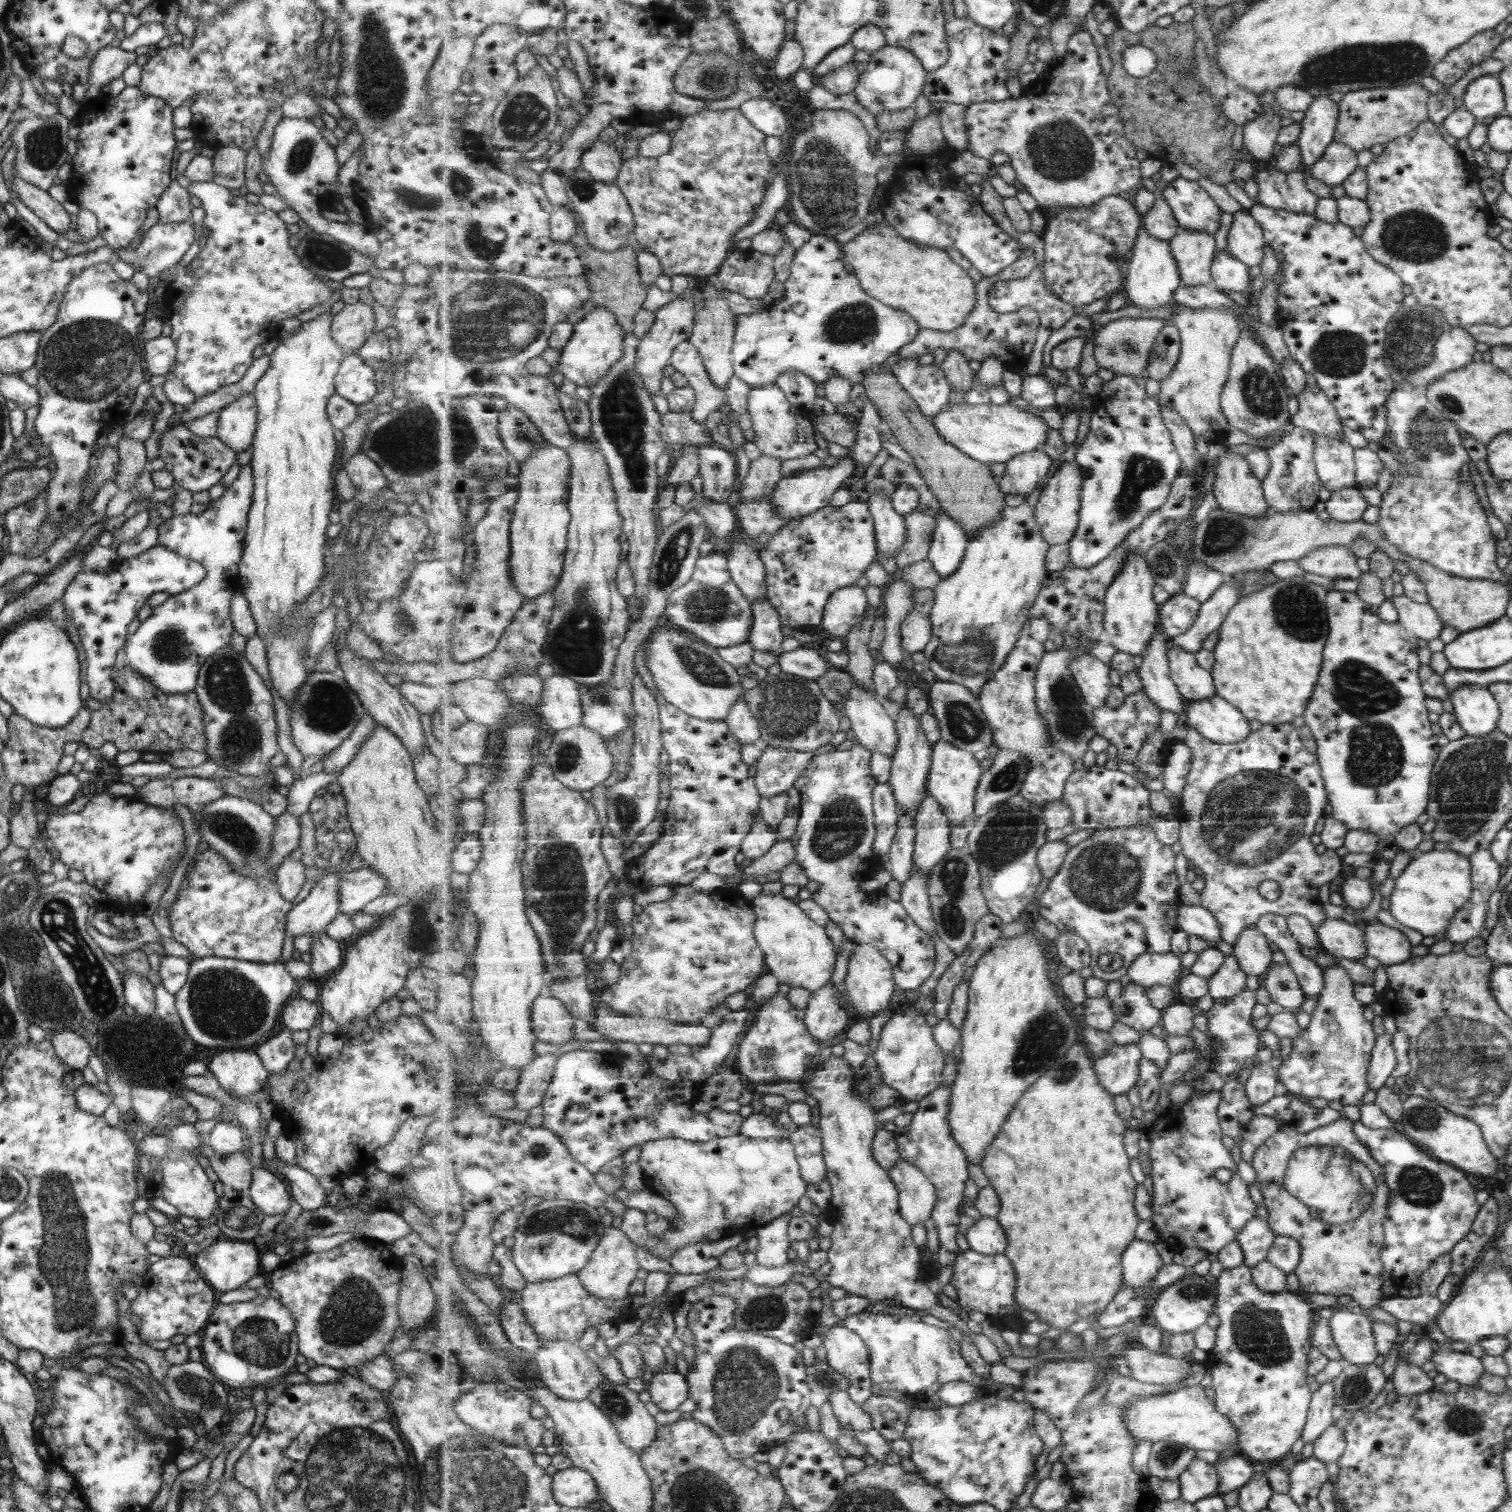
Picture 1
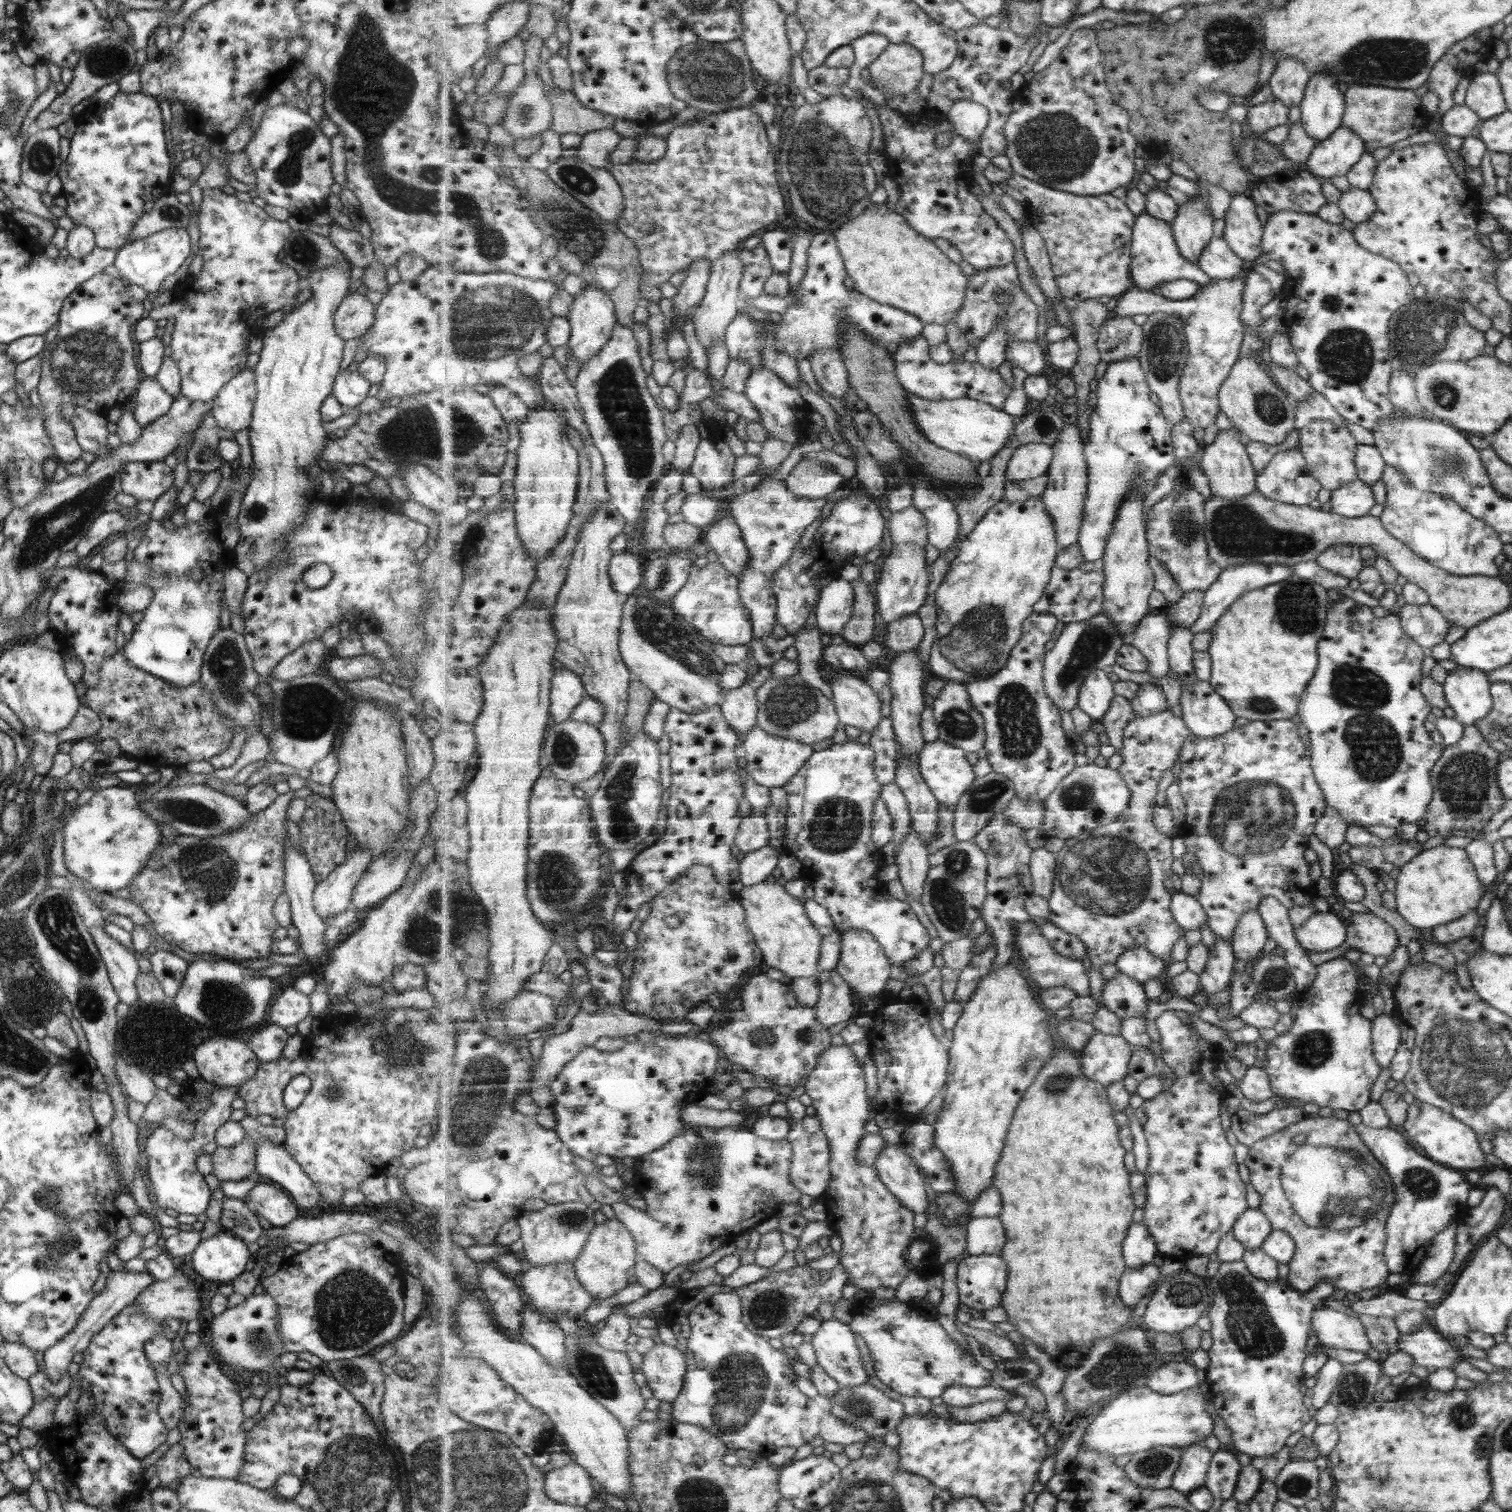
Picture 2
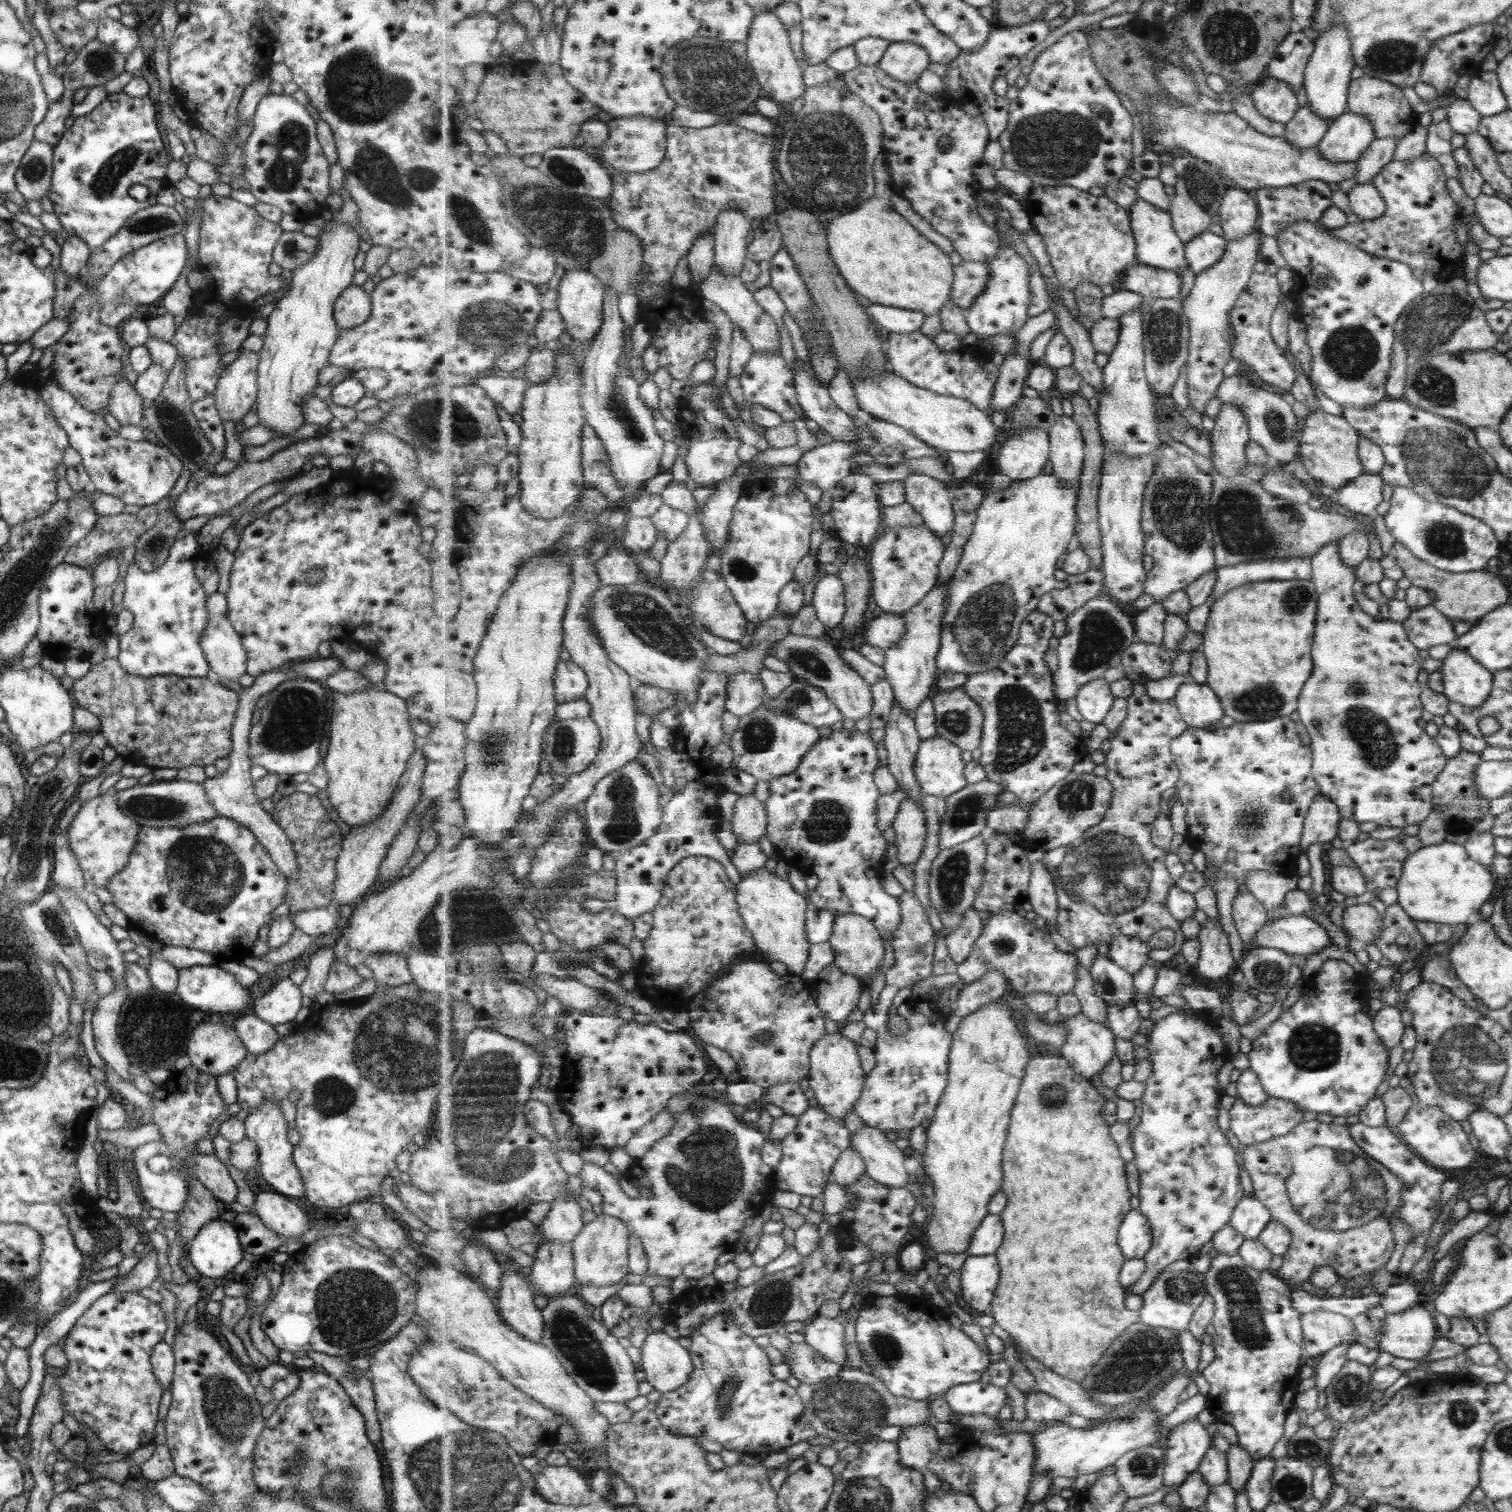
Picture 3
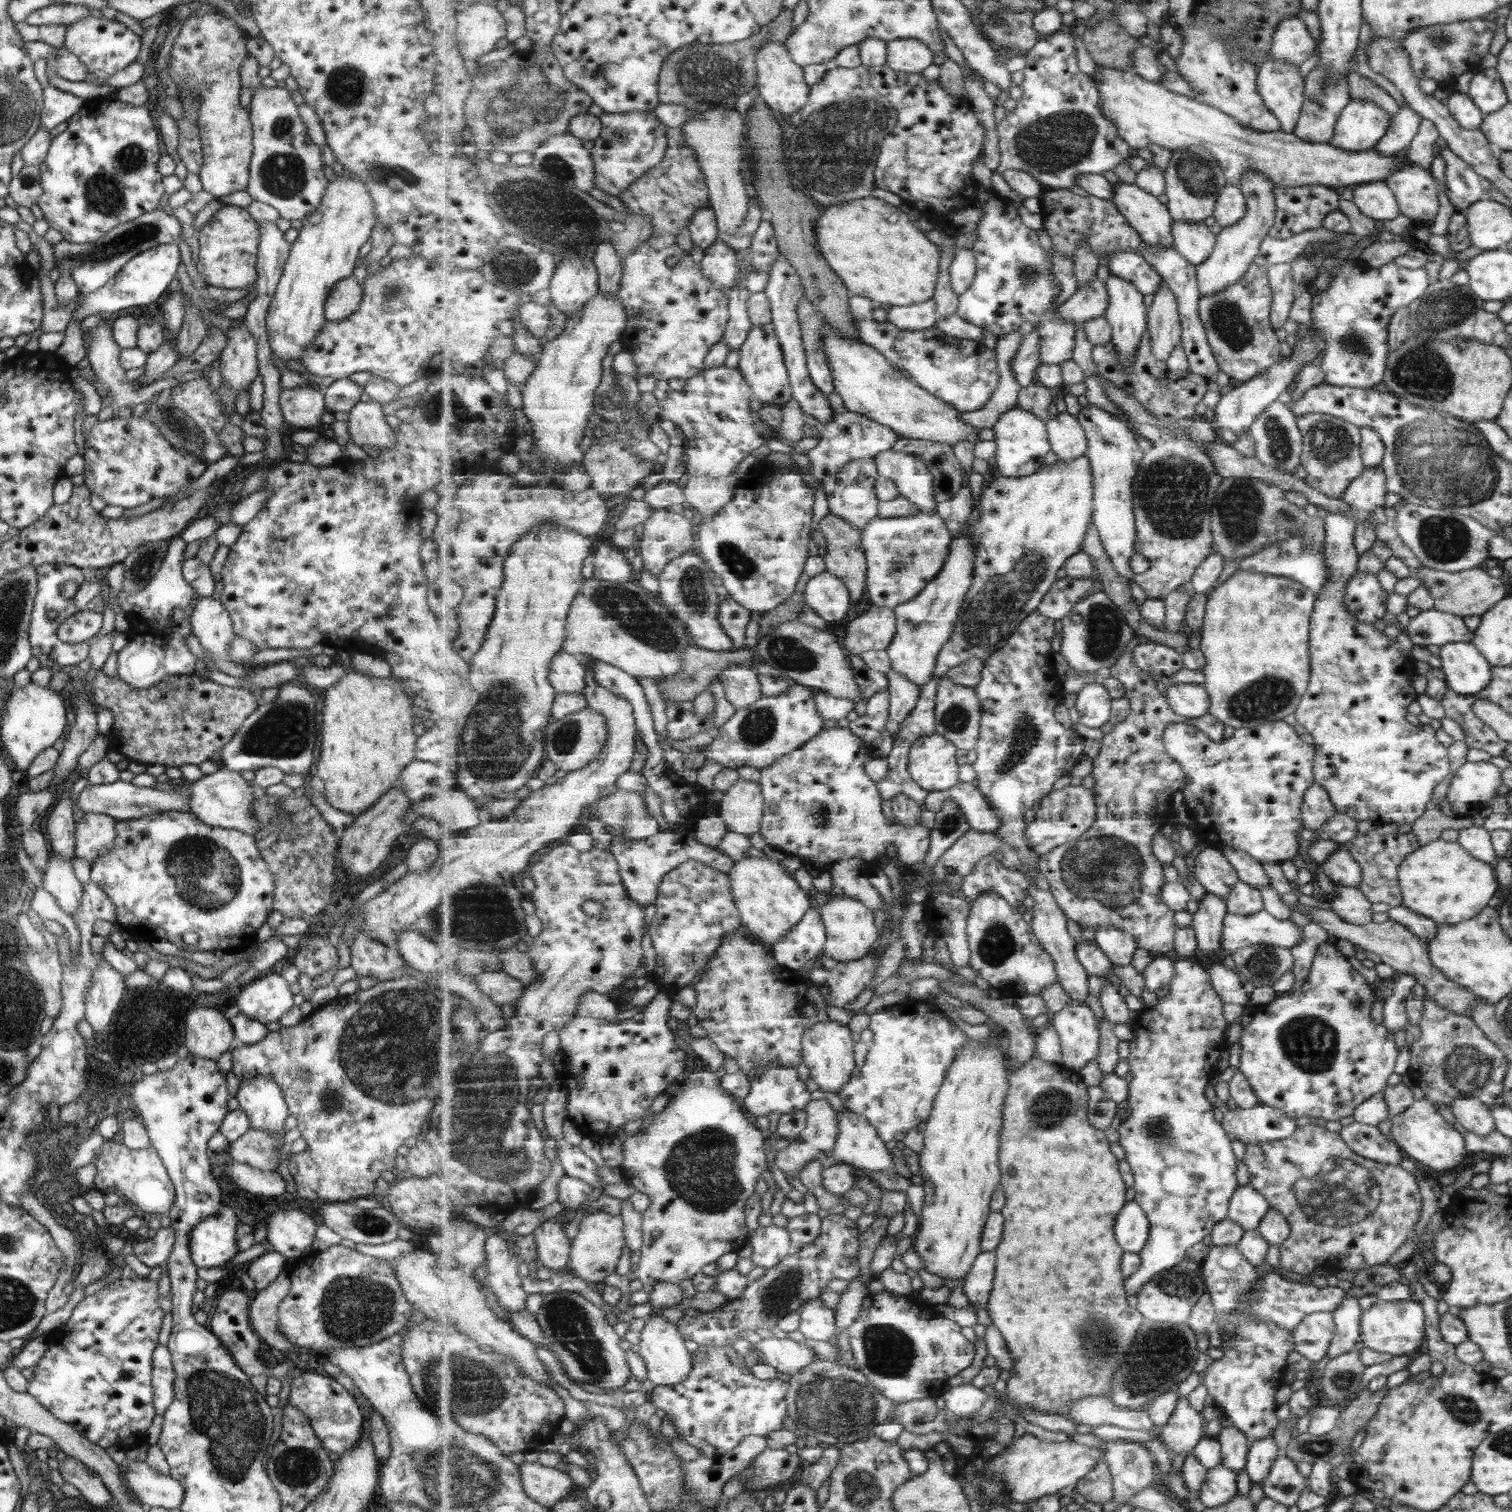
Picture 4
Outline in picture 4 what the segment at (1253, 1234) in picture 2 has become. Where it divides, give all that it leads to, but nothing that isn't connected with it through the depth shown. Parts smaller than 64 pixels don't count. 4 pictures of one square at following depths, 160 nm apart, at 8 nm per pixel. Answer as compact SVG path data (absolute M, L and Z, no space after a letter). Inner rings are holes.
M1251 1185L1237 1186L1233 1190L1229 1219L1244 1231L1257 1228L1259 1220L1267 1210L1267 1202Z

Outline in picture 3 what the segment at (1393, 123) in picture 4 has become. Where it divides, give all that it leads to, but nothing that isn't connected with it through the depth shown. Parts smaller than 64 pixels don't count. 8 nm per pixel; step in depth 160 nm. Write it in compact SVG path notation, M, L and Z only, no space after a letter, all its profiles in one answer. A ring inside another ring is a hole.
M1374 138L1355 161L1355 184L1369 184L1383 165L1392 160L1395 138Z

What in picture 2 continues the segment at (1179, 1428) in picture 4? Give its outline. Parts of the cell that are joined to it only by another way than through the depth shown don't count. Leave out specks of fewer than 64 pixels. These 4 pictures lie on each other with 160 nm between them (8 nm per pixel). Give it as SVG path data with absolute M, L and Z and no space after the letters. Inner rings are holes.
M1204 1443L1186 1446L1171 1486L1186 1497L1191 1492L1205 1486L1213 1453Z

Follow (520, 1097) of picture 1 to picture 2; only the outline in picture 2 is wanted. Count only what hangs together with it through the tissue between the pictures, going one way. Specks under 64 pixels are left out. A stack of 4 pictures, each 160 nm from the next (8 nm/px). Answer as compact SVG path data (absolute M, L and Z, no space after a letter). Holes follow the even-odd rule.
M601 1001L601 1007L598 1012L588 1014L584 1011L579 1011L575 1017L571 1020L570 1028L564 1033L557 1035L551 1035L543 1043L543 1051L540 1059L533 1063L533 1088L538 1086L550 1086L551 1083L555 1082L557 1076L562 1072L565 1067L585 1048L593 1046L595 1040L599 1040L601 1036L610 1036L611 1038L624 1038L631 1039L636 1034L642 1033L643 1031L658 1030L661 1028L661 1024L664 1022L662 1019L653 1017L641 1017L637 1013L633 1014L626 1008L622 1009L617 1005L609 1005Z

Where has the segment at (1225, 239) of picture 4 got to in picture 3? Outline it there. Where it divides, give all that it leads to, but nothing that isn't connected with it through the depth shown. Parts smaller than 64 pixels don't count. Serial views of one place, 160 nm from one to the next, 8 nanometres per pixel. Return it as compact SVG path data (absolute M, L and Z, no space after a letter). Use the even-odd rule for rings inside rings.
M1258 231L1237 240L1228 240L1225 256L1196 276L1192 293L1181 299L1186 317L1190 320L1190 357L1188 358L1187 388L1193 409L1205 416L1205 406L1218 396L1219 388L1225 381L1223 368L1231 360L1232 332L1230 314L1238 294L1246 288L1253 271L1253 264L1259 260Z

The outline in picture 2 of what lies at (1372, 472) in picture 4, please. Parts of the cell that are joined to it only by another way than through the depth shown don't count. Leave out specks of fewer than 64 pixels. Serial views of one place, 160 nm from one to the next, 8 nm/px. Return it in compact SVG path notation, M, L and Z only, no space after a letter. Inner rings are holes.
M1362 480L1346 482L1342 487L1330 491L1330 511L1345 518L1365 516L1375 504L1371 487Z

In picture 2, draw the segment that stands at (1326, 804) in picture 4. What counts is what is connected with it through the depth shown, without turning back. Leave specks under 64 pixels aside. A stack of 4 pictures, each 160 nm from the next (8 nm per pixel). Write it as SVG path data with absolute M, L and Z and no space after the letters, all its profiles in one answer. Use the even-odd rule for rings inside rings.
M1325 805L1317 822L1313 825L1312 833L1327 848L1339 850L1345 847L1346 822L1337 814L1334 808Z

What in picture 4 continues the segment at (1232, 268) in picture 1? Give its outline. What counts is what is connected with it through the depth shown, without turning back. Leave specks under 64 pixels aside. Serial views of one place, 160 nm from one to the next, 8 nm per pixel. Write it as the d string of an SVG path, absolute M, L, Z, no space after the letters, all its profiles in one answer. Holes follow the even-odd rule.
M1174 221L1175 249L1189 262L1199 266L1211 257L1217 244L1216 234L1204 223Z

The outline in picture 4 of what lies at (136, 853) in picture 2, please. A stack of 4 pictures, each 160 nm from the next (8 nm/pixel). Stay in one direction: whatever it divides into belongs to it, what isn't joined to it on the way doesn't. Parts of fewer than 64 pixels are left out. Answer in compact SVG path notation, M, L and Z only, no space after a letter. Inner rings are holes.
M94 812L83 814L74 827L74 856L83 858L91 866L97 856L106 853L112 845L115 838L114 822L115 820L106 814L95 814Z

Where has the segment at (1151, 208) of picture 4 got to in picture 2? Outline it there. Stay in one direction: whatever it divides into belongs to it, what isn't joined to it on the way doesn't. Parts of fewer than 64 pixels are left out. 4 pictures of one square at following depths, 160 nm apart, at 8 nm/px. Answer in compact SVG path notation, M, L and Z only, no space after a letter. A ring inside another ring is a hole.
M1145 212L1136 218L1133 241L1129 250L1132 251L1131 276L1133 287L1144 291L1157 292L1162 284L1177 279L1194 280L1199 284L1207 285L1215 278L1211 278L1199 265L1183 258L1177 242L1175 242L1174 230L1170 222Z

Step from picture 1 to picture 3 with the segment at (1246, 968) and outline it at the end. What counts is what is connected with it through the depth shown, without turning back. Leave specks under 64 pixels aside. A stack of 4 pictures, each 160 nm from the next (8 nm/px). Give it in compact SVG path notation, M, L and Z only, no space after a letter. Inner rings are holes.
M1249 893L1234 896L1231 916L1244 948L1252 946L1252 936L1268 919L1266 908Z

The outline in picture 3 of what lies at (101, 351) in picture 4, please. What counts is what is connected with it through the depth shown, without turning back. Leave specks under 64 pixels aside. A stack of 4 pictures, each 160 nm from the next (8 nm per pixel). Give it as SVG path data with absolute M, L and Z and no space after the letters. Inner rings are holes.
M124 376L120 379L111 386L106 409L120 426L125 424L140 426L143 421L143 397L128 384Z

